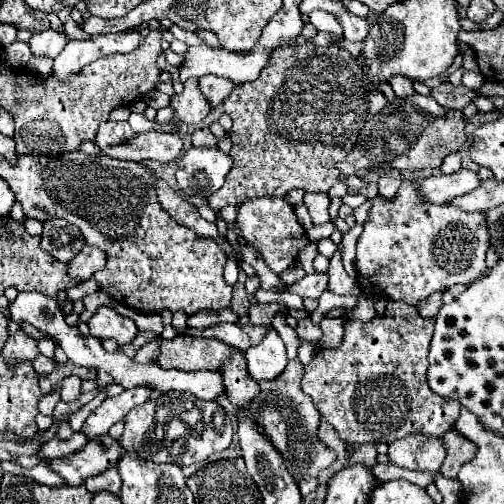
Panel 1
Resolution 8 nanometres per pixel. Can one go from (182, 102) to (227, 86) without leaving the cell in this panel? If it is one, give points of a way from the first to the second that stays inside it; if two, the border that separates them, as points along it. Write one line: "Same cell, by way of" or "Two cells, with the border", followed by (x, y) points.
Two cells, with the border (199, 78), (199, 85), (202, 89), (203, 95), (207, 98), (207, 101), (210, 101), (211, 107), (213, 108)

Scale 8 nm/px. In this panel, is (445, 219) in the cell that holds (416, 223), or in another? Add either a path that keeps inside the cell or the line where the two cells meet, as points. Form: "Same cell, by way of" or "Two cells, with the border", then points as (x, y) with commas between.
Same cell, by way of (435, 230)

